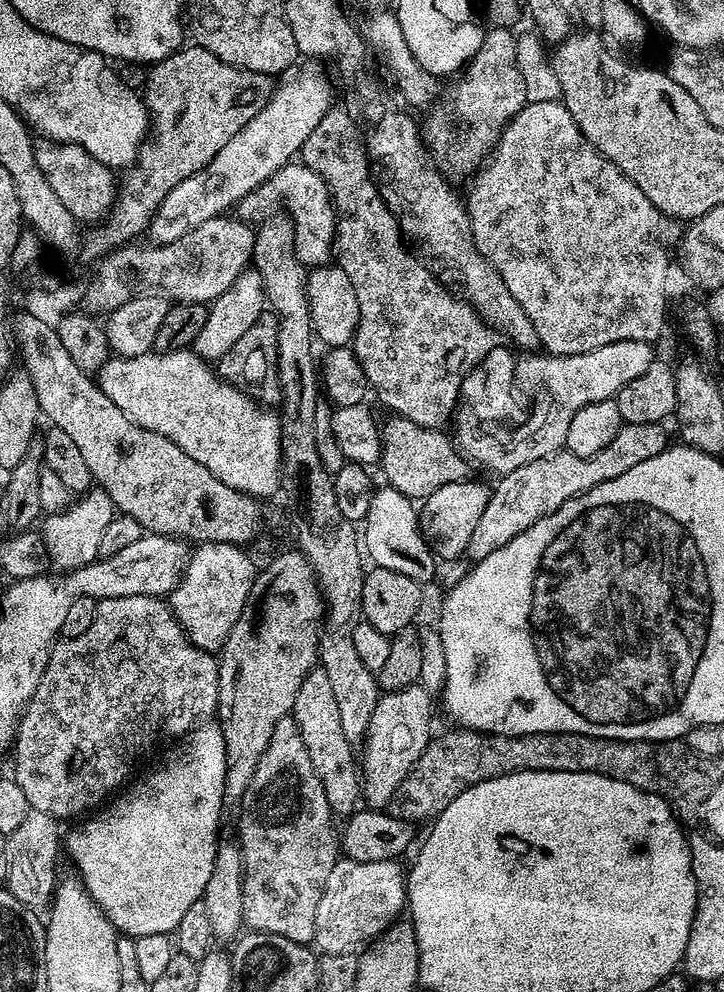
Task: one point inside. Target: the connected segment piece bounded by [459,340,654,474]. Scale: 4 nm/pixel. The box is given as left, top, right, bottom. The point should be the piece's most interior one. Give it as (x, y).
(560, 386)

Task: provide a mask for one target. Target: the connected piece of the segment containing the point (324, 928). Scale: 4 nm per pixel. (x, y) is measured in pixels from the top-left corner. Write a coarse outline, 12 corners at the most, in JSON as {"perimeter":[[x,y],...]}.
{"perimeter":[[337,859],[314,944],[342,956],[406,908],[396,860]]}

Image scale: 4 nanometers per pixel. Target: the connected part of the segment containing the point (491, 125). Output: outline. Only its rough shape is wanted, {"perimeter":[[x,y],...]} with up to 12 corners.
{"perimeter":[[489,27],[428,118],[468,178],[528,103],[516,36]]}

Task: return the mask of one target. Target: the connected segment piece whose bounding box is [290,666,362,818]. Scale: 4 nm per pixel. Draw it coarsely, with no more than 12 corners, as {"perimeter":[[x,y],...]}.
{"perimeter":[[324,668],[290,714],[337,817],[362,800],[362,772]]}

